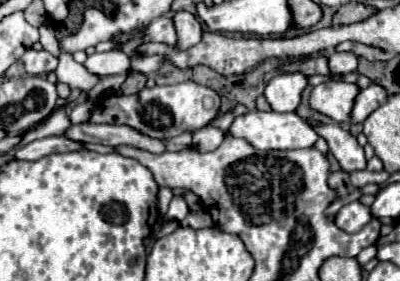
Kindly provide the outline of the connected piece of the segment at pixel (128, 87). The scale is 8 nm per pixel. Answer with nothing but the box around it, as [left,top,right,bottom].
[121,72,147,94]

